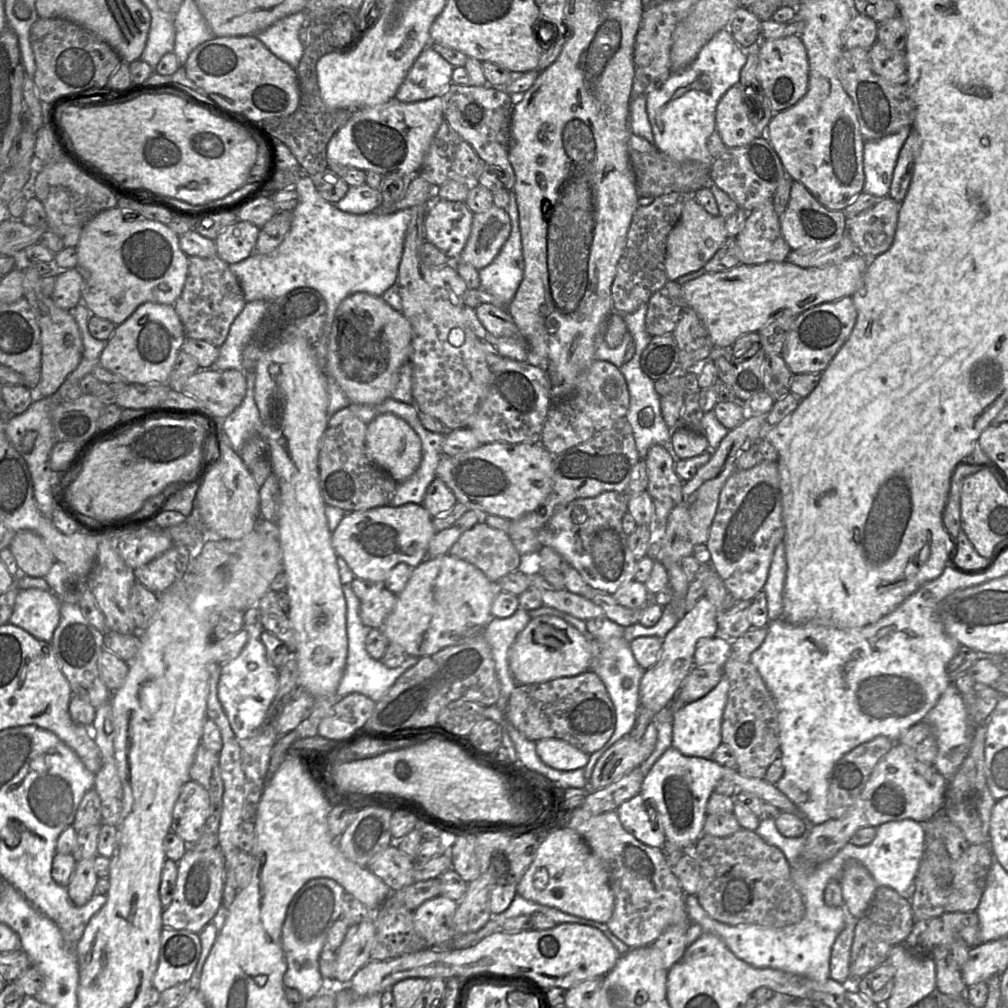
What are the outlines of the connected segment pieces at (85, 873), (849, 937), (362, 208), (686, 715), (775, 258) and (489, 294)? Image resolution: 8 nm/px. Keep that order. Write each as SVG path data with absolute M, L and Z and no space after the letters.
M94 858L84 859L76 863L67 891L75 906L85 905L95 894L98 876L94 868Z
M848 916L844 929L832 946L830 977L841 984L850 978L850 955L855 935L855 926L856 920Z
M364 183L360 186L349 186L346 195L335 205L343 212L363 215L373 212L381 206L382 197L379 190Z
M723 676L717 686L704 697L685 704L674 712L672 747L686 756L711 759L714 751L722 743L721 726L729 687L728 678Z
M772 199L748 213L735 238L740 249L741 264L783 262L792 250L782 235Z
M513 189L509 191L506 210L511 221L510 235L492 262L478 270L484 301L504 308L514 298L524 272L519 212Z

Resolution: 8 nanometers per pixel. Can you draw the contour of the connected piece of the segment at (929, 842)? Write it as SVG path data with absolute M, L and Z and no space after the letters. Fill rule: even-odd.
M926 833L925 851L915 877L910 900L915 920L928 920L944 913L976 911L986 886L991 864L992 851L989 845L970 844L960 858L952 859L944 841L933 840ZM945 869L950 869L953 873L953 882L948 888L942 888L936 882L938 872Z

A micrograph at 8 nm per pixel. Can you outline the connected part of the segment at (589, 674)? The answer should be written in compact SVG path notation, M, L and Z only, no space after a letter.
M592 670L541 683L518 684L506 706L506 719L527 739L556 738L586 754L601 749L616 728L616 711L606 687Z

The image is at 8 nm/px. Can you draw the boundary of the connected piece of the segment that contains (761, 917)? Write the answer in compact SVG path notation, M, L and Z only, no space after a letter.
M741 828L735 834L722 838L702 835L692 847L692 854L700 866L696 896L712 919L731 926L749 924L784 928L804 917L805 903L793 882L786 857L755 831Z

